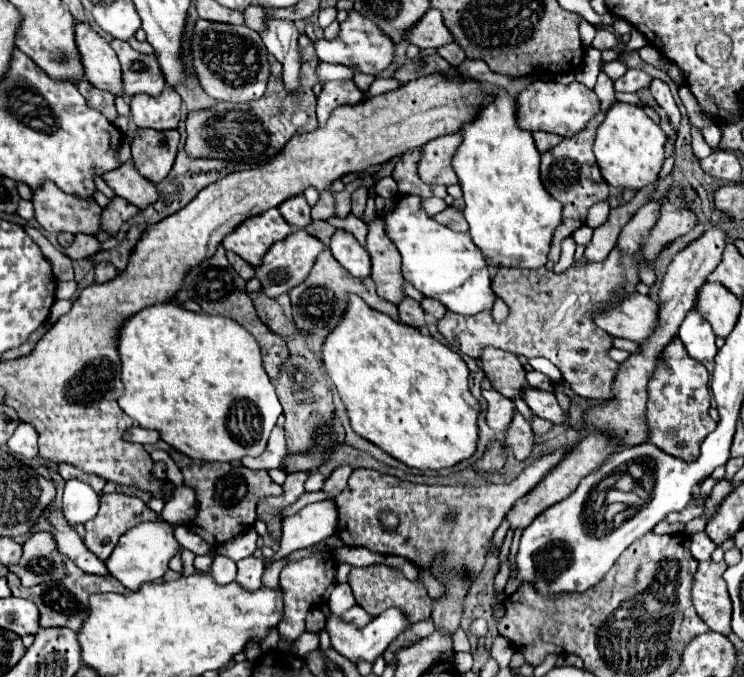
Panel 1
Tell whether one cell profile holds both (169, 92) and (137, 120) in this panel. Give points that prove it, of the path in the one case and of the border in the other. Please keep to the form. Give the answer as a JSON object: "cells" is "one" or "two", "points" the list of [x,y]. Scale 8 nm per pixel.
{"cells":"one","points":[[147,122]]}

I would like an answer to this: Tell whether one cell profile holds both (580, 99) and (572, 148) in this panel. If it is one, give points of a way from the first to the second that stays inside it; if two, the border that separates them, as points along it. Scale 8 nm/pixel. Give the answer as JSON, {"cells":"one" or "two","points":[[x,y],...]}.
{"cells":"two","points":[[565,139],[575,136],[579,131],[583,131],[583,129],[586,127],[586,124],[596,114],[599,114],[601,111]]}

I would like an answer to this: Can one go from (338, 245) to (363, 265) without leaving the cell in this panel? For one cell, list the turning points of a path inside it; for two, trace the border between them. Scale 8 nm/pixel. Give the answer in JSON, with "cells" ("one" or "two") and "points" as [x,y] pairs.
{"cells":"one","points":[[342,258]]}

